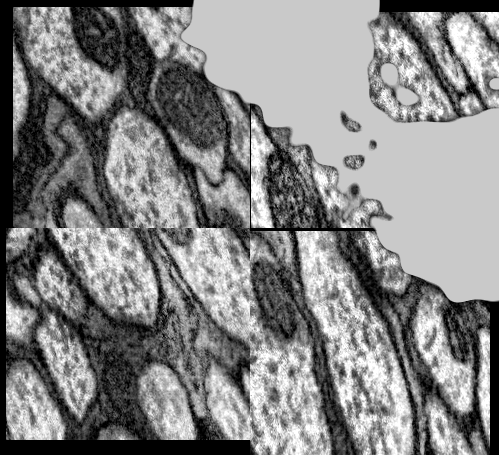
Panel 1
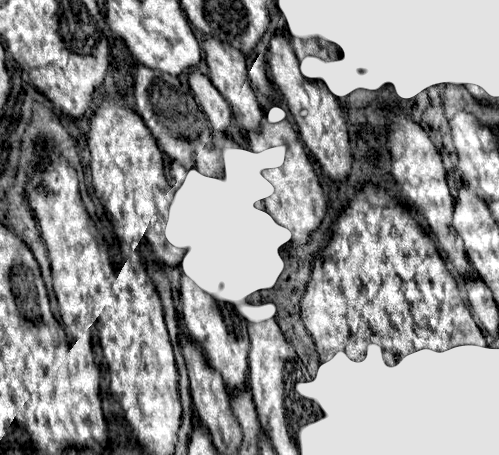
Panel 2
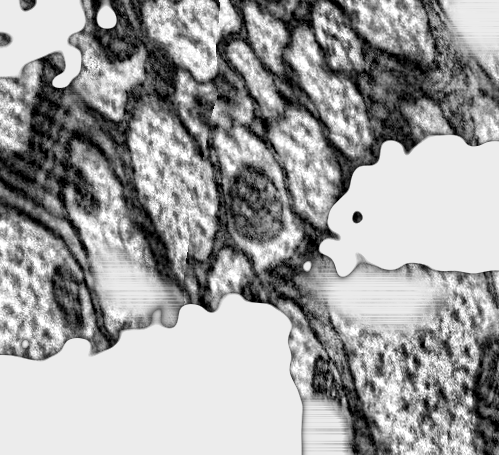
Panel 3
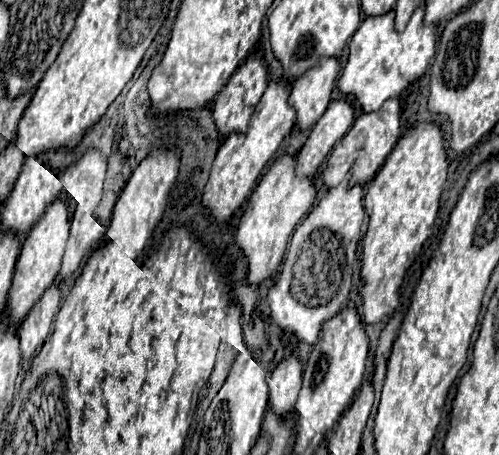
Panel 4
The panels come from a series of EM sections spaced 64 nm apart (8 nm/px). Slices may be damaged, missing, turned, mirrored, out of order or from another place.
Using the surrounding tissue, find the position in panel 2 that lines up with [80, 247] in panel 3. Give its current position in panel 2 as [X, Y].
[40, 242]

